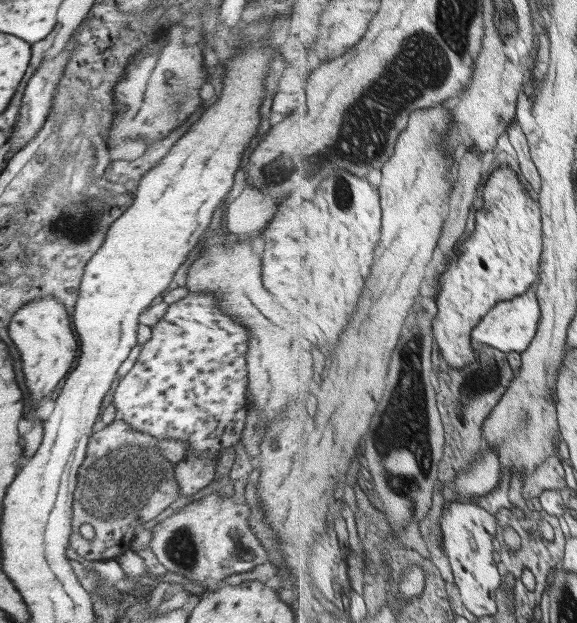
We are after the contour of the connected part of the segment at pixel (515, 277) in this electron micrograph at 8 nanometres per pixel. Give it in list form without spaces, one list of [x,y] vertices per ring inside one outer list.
[[[501,166],[490,176],[484,190],[485,205],[476,214],[475,232],[460,246],[451,258],[448,271],[441,277],[441,291],[438,296],[439,314],[434,321],[437,348],[443,359],[452,368],[464,368],[477,363],[477,349],[474,342],[476,328],[484,318],[500,304],[528,294],[535,289],[534,283],[543,273],[543,254],[545,253],[545,225],[543,207],[536,201],[528,187],[520,181],[518,171],[509,166]]]

